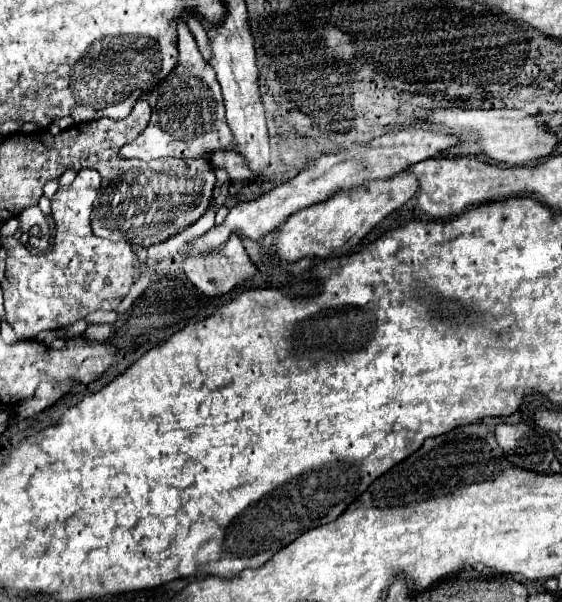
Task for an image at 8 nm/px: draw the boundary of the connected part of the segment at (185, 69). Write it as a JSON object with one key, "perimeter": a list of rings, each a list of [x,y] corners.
{"perimeter":[[[184,19],[176,21],[178,31],[178,63],[168,73],[168,77],[158,83],[148,93],[148,105],[152,105],[152,119],[144,129],[144,135],[138,135],[132,143],[120,149],[122,159],[162,159],[162,157],[200,157],[214,151],[236,151],[234,135],[226,123],[224,101],[220,93],[220,85],[216,81],[214,87],[214,69],[204,61],[198,45],[184,23]]]}

